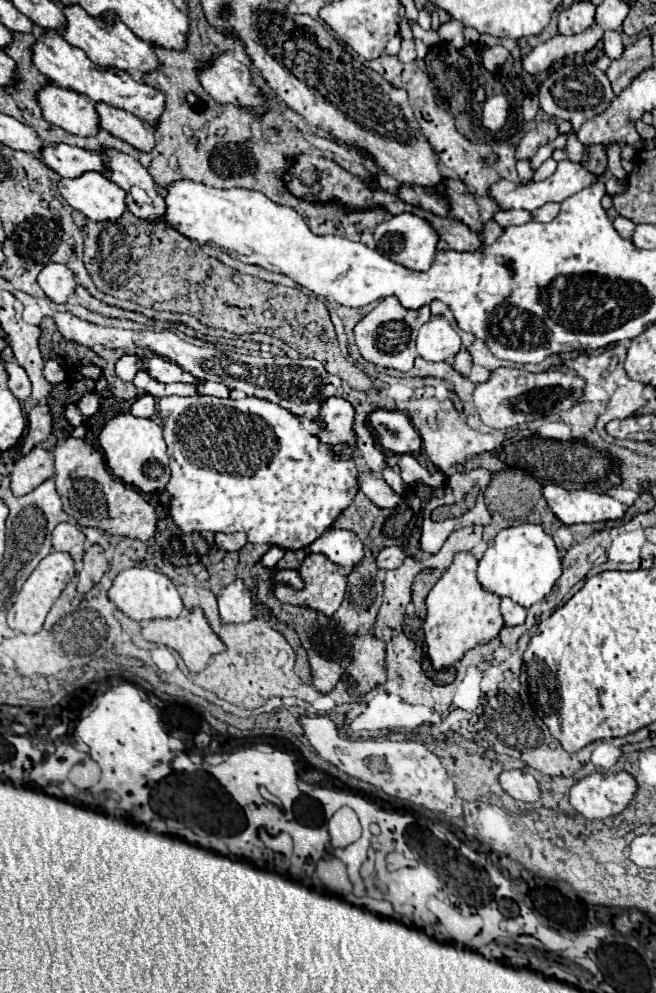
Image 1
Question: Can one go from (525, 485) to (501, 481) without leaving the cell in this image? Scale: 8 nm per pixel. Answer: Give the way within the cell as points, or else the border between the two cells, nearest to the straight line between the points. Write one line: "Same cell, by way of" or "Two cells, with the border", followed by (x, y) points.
Same cell, by way of (513, 482)

